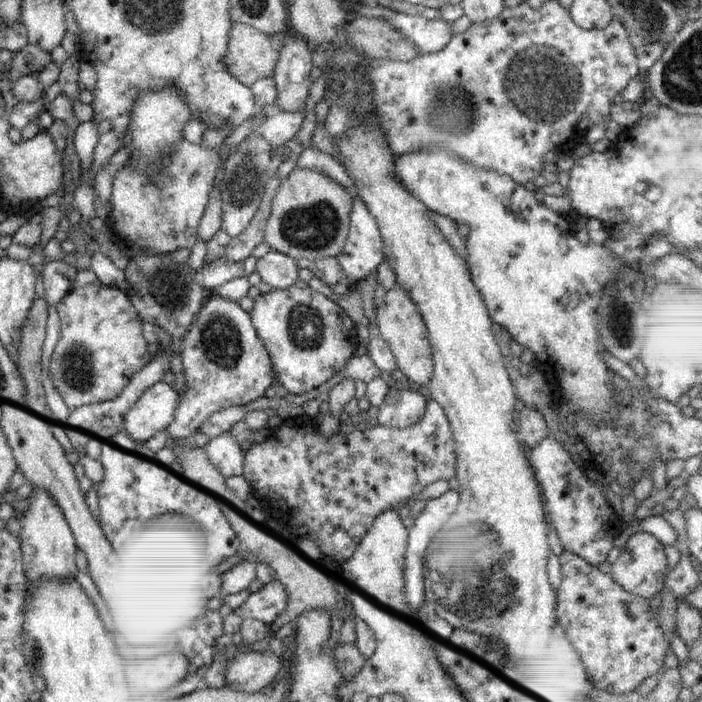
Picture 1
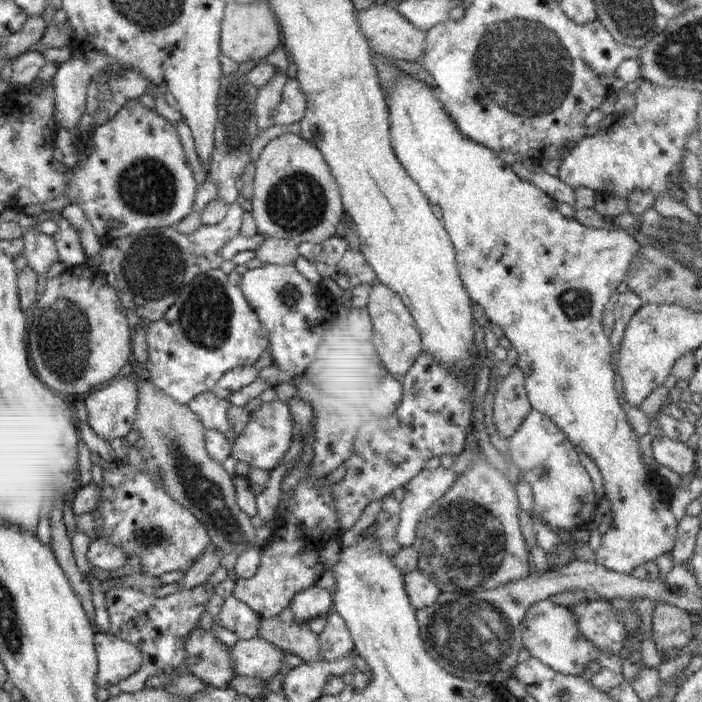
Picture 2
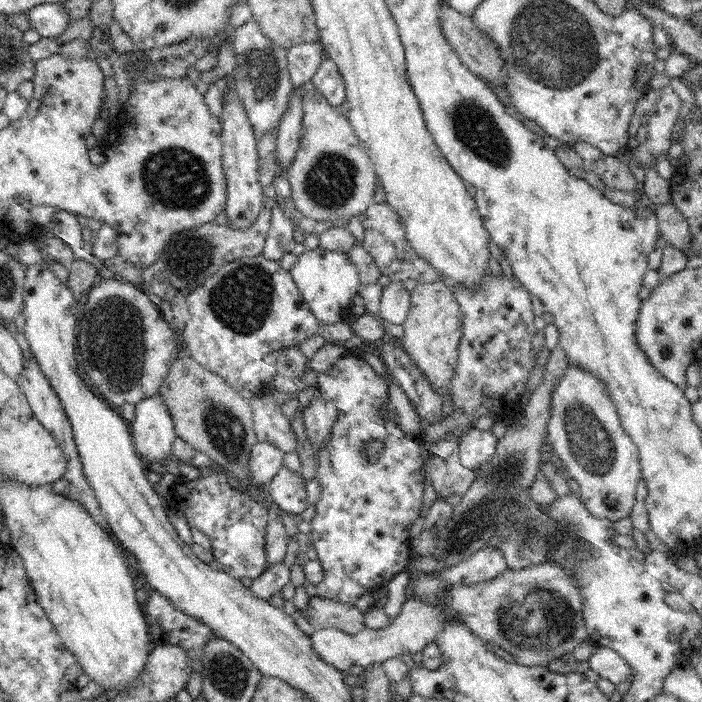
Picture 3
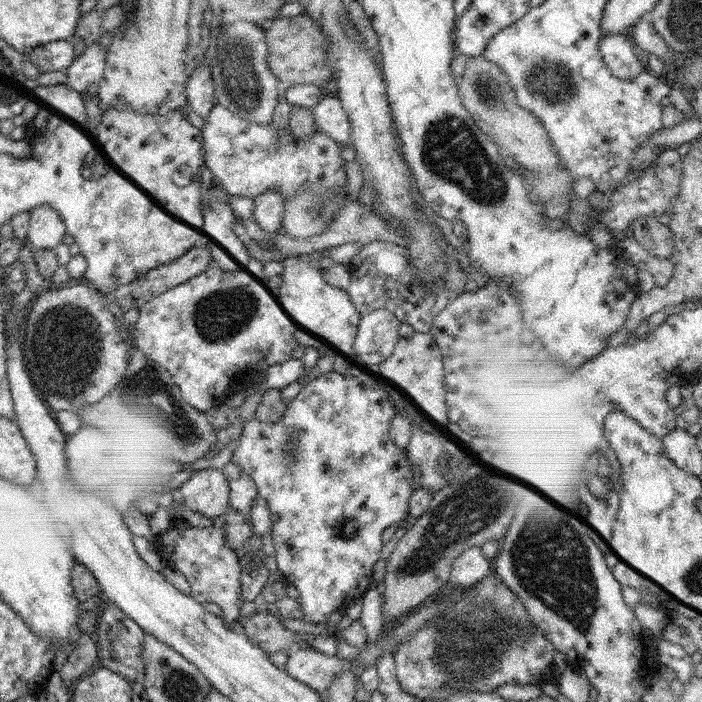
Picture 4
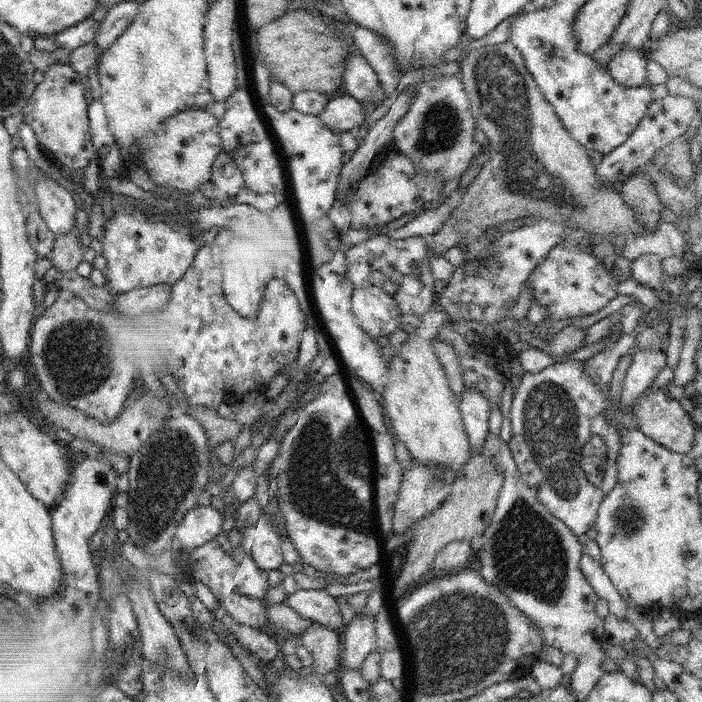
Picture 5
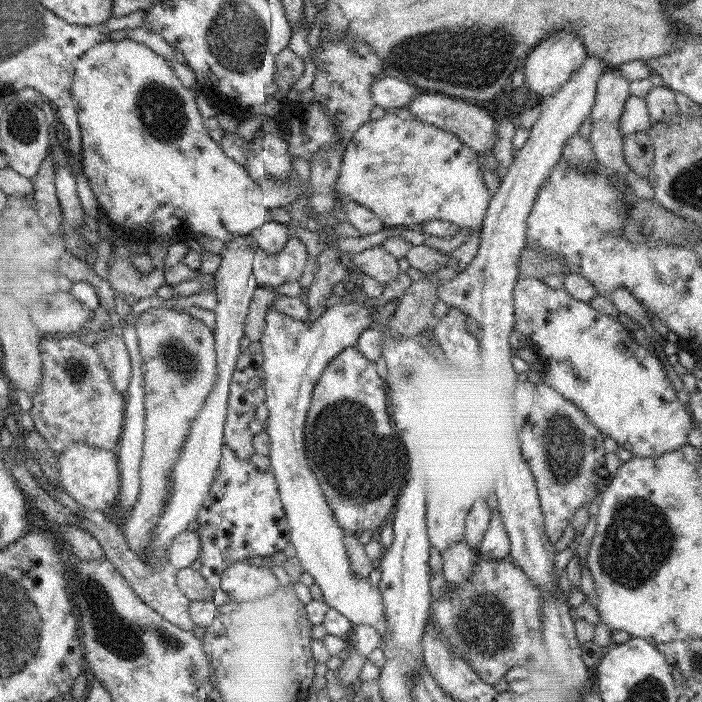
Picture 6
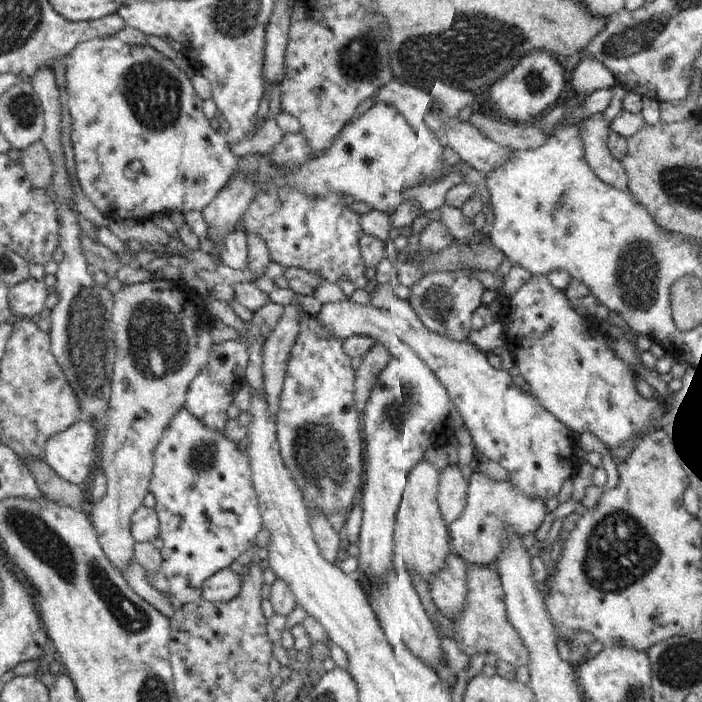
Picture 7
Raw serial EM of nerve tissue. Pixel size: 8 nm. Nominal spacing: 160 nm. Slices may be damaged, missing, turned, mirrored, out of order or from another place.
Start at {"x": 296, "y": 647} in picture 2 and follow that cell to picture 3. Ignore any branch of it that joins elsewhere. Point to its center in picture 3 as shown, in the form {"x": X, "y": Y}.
{"x": 322, "y": 613}

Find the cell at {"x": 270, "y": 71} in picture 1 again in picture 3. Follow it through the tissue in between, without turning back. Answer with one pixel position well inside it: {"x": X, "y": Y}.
{"x": 285, "y": 13}

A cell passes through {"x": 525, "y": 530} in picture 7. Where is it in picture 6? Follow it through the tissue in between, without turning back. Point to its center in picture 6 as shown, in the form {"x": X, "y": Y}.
{"x": 496, "y": 544}

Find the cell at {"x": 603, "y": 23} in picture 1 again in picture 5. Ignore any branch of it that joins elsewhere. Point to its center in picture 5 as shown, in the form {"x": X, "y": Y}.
{"x": 629, "y": 68}

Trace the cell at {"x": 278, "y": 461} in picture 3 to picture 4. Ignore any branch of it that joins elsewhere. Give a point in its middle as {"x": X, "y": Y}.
{"x": 208, "y": 493}

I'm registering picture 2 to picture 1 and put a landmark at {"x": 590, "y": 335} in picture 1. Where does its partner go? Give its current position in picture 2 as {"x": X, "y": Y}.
{"x": 572, "y": 316}

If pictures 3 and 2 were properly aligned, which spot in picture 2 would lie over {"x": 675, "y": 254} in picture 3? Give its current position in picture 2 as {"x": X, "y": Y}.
{"x": 640, "y": 282}

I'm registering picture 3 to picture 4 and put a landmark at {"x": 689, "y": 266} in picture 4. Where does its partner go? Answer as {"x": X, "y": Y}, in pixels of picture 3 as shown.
{"x": 698, "y": 227}

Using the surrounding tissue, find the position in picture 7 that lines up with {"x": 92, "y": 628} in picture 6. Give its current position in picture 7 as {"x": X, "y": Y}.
{"x": 60, "y": 598}

